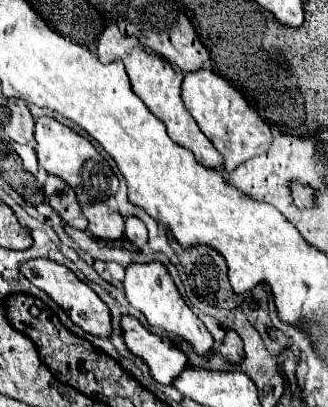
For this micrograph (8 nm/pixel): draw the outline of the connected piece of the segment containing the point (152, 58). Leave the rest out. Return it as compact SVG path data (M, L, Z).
M109 24L103 30L99 44L97 44L97 54L103 64L111 62L111 60L121 60L125 64L133 92L167 126L167 134L173 142L181 144L183 148L189 148L195 154L197 162L201 162L203 166L207 166L207 168L221 166L221 154L217 154L217 150L213 150L213 144L209 142L209 138L205 138L205 134L201 134L201 130L197 130L197 124L193 122L193 118L189 118L189 112L185 110L185 104L181 102L179 88L183 82L183 72L177 70L177 66L171 66L159 54L141 48L137 38L123 36L115 24Z

